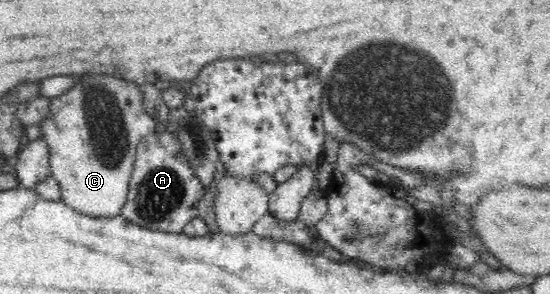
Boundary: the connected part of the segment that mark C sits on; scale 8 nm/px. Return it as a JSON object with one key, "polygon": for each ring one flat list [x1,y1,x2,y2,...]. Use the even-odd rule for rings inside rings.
{"polygon":[[112,75,84,77,59,97,52,97,48,116,41,122,41,138,49,148,51,177,61,189,61,200,76,212,92,217,117,217,129,190,138,143,155,130,157,122,144,108,138,84]]}

